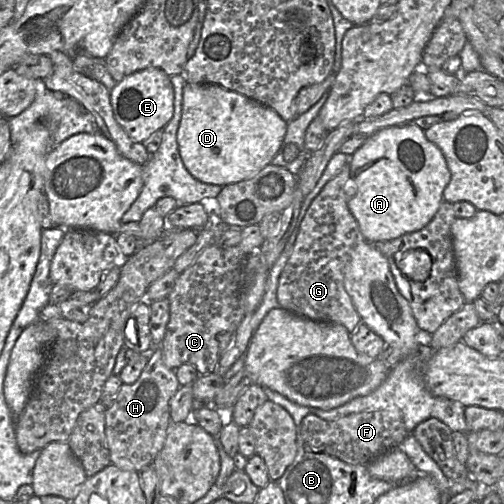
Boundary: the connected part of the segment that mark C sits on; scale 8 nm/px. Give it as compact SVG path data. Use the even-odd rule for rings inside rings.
M207 246L178 277L167 296L170 319L160 345L165 365L176 370L183 363L193 364L199 375L215 372L220 360L218 335L236 332L244 310L245 264L247 254L240 247Z

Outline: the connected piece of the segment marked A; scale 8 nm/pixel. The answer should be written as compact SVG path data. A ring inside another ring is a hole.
M417 125L383 128L351 155L350 179L355 182L356 195L348 198L348 207L359 229L370 243L396 239L424 228L444 200L443 192L451 180L451 173L442 151L426 138L425 130Z

